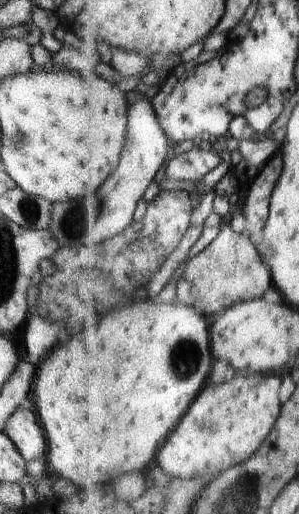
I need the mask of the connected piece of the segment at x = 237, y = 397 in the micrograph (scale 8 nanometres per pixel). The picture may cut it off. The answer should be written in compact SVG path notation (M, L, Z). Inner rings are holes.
M238 374L230 384L210 384L192 406L182 426L170 435L170 442L158 455L158 468L167 478L211 480L216 474L250 460L273 433L281 417L282 376L244 376ZM208 470L208 474L204 472Z

